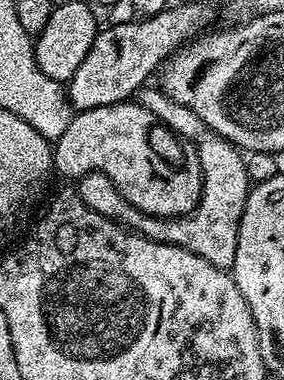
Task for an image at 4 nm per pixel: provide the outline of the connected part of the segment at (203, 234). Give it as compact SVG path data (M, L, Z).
M204 136L198 139L197 149L203 173L203 191L199 203L188 214L183 214L179 218L158 218L155 214L146 214L144 210L138 210L132 202L125 200L125 196L121 196L121 192L109 180L109 176L96 170L78 179L77 192L81 200L89 204L89 208L93 208L93 212L101 212L101 216L120 222L122 226L135 231L136 234L185 248L209 260L209 264L214 266L234 267L239 239L239 221L253 179L247 175L247 166L243 163L244 155L239 147L234 146L226 138Z

